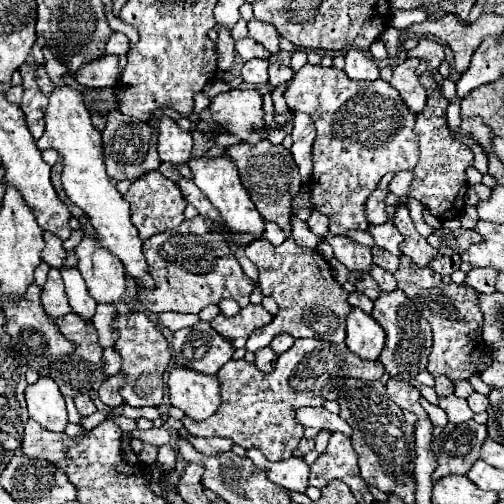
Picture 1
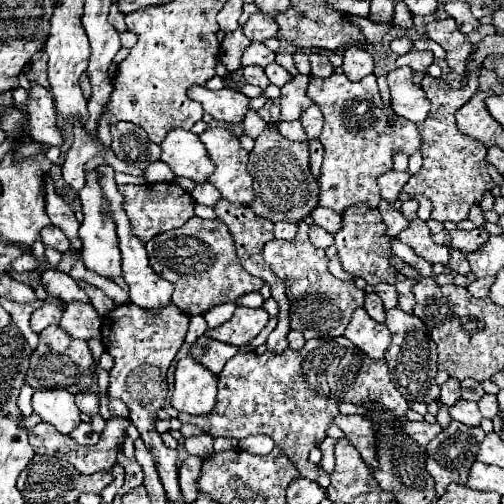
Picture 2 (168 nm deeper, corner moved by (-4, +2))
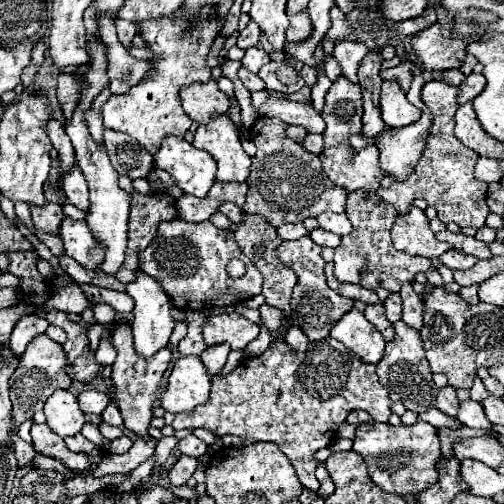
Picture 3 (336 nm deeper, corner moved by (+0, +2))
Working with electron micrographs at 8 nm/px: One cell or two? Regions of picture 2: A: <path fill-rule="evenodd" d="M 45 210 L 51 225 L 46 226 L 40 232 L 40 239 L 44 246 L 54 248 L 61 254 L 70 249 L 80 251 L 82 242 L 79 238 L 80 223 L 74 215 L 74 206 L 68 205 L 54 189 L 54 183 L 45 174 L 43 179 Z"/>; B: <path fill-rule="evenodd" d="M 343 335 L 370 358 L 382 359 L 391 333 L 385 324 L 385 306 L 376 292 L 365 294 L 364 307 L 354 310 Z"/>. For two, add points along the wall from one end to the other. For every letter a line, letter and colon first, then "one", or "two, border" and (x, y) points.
A: two, border (51, 225), (55, 225), (68, 238), (71, 248)
B: two, border (364, 307), (363, 309), (373, 319), (384, 323)

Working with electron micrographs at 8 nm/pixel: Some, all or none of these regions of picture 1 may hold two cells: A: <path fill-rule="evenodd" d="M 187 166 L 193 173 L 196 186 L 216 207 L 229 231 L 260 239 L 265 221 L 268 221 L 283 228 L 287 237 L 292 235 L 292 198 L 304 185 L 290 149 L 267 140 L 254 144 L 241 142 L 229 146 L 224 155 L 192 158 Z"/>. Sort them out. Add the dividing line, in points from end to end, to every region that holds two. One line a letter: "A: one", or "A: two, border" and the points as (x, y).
A: two, border (224, 155), (227, 155), (235, 164), (240, 181), (255, 205), (255, 210), (265, 220)

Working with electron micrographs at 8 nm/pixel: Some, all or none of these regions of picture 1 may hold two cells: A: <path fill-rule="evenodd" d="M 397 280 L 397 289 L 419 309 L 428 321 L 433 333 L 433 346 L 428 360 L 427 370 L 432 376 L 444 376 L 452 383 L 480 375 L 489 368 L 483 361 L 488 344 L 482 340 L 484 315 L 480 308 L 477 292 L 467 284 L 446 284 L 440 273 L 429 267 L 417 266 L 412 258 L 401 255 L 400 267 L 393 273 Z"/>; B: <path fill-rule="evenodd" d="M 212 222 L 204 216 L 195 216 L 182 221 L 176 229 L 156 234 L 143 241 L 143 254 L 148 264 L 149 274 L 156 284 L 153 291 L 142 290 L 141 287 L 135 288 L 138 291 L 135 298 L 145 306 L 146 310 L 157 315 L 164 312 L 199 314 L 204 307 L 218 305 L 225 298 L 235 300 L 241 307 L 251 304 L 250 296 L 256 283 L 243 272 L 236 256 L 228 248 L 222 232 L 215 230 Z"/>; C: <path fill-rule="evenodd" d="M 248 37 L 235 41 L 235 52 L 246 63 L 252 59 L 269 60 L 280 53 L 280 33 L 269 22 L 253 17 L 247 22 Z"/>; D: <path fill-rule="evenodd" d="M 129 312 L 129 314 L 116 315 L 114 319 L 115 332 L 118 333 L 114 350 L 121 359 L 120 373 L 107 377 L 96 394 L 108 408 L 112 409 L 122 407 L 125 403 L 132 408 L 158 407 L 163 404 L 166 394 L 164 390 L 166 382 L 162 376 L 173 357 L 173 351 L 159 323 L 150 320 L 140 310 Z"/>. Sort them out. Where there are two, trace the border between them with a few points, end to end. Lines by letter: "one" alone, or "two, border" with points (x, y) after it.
A: one
B: one
C: two, border (248, 38), (261, 43), (273, 54)
D: two, border (120, 373), (121, 382), (118, 390), (124, 403)

